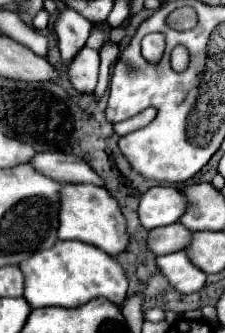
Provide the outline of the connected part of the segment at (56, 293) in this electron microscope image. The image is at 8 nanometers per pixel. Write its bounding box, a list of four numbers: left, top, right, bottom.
[19,240,127,308]

